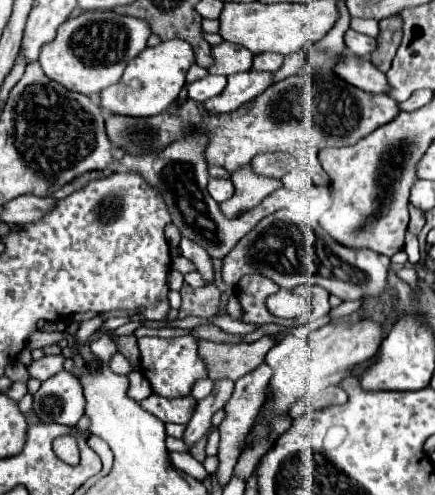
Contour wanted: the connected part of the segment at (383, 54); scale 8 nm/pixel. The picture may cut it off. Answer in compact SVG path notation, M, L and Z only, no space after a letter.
M390 16L380 22L380 34L378 34L378 50L370 56L374 66L378 70L388 72L392 66L392 58L402 42L402 18L400 16Z

